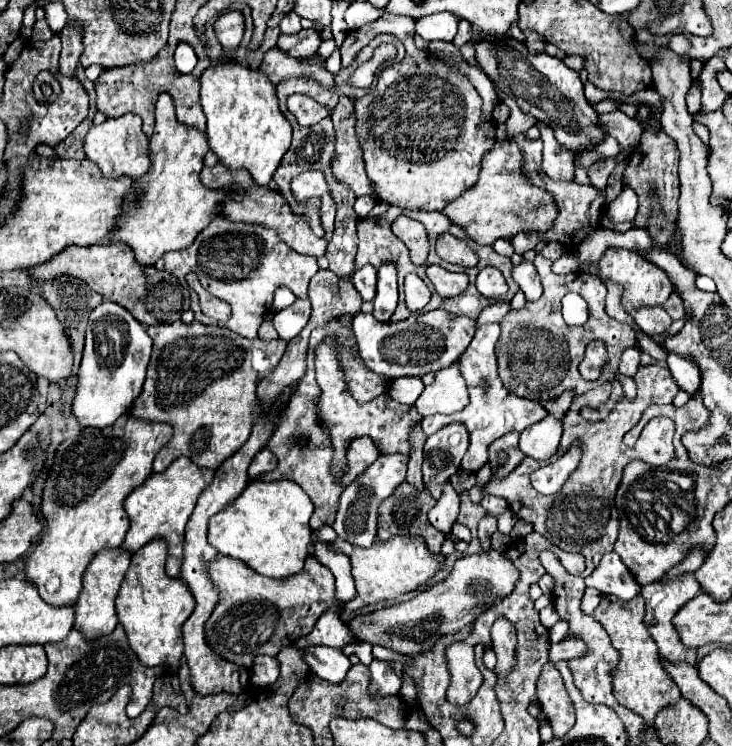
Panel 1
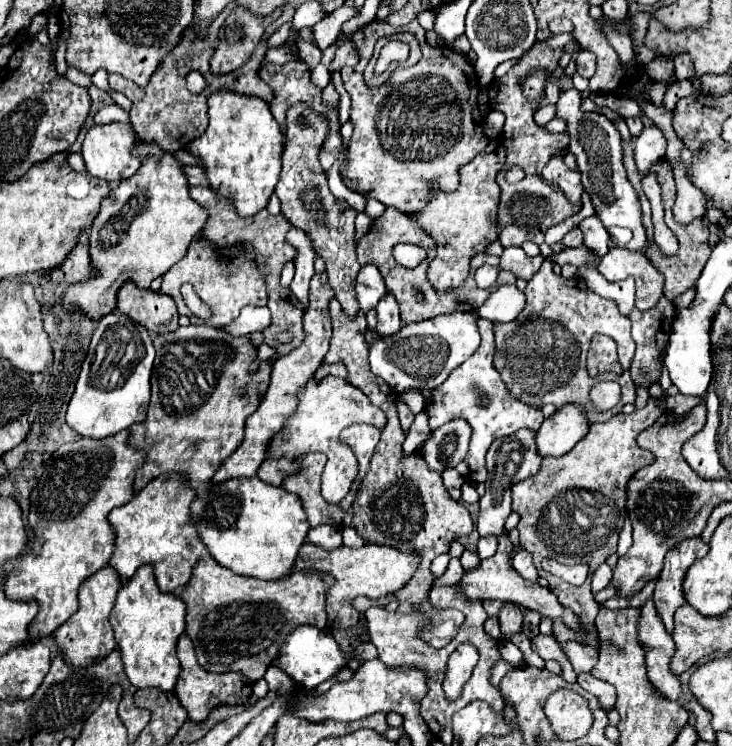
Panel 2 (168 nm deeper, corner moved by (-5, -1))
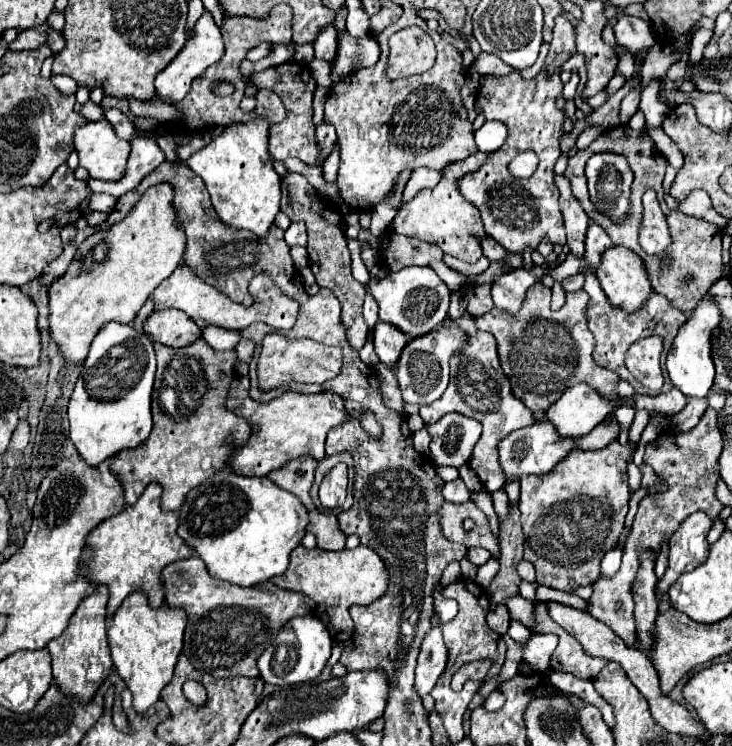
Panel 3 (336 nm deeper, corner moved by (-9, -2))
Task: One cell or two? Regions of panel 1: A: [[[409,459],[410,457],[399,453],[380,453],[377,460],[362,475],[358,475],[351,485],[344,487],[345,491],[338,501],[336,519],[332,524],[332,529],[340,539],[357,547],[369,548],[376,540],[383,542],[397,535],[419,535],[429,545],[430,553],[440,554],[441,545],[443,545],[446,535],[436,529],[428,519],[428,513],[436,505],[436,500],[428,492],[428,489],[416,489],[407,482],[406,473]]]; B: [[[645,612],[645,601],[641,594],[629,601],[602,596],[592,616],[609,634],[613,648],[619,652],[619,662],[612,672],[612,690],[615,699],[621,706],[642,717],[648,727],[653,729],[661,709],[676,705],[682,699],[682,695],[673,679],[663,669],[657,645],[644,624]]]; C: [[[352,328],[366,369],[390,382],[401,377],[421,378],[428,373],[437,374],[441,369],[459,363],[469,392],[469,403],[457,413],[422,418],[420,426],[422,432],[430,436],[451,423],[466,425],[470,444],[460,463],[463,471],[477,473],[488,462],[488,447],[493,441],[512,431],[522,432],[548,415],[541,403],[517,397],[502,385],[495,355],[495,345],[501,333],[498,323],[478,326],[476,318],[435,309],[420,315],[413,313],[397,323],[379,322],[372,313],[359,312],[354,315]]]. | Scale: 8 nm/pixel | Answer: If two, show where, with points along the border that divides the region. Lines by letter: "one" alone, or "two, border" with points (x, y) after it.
A: two, border (405, 480), (377, 505), (376, 539)
B: one
C: two, border (478, 326), (468, 346), (458, 357), (458, 361)

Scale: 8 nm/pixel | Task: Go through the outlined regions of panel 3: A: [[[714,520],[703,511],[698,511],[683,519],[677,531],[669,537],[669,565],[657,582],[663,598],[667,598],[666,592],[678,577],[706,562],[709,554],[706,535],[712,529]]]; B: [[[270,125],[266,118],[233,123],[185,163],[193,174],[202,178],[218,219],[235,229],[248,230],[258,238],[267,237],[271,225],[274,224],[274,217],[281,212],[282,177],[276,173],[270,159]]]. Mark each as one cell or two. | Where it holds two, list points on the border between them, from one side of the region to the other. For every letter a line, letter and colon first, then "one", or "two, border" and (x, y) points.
A: one
B: one

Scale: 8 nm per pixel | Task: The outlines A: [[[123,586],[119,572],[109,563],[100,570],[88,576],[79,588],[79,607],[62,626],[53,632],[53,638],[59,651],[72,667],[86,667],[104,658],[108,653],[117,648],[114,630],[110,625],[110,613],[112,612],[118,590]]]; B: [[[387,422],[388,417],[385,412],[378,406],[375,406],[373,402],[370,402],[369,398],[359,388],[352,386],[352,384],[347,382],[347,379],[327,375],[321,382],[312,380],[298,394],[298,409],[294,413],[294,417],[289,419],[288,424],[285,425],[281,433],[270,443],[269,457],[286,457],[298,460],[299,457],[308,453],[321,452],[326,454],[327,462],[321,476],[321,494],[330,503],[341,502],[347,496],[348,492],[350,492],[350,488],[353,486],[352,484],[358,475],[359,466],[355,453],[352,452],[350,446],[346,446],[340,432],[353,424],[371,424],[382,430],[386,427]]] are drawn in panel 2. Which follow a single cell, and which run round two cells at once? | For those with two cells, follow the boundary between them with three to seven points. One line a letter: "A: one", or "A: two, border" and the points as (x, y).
A: one
B: one

